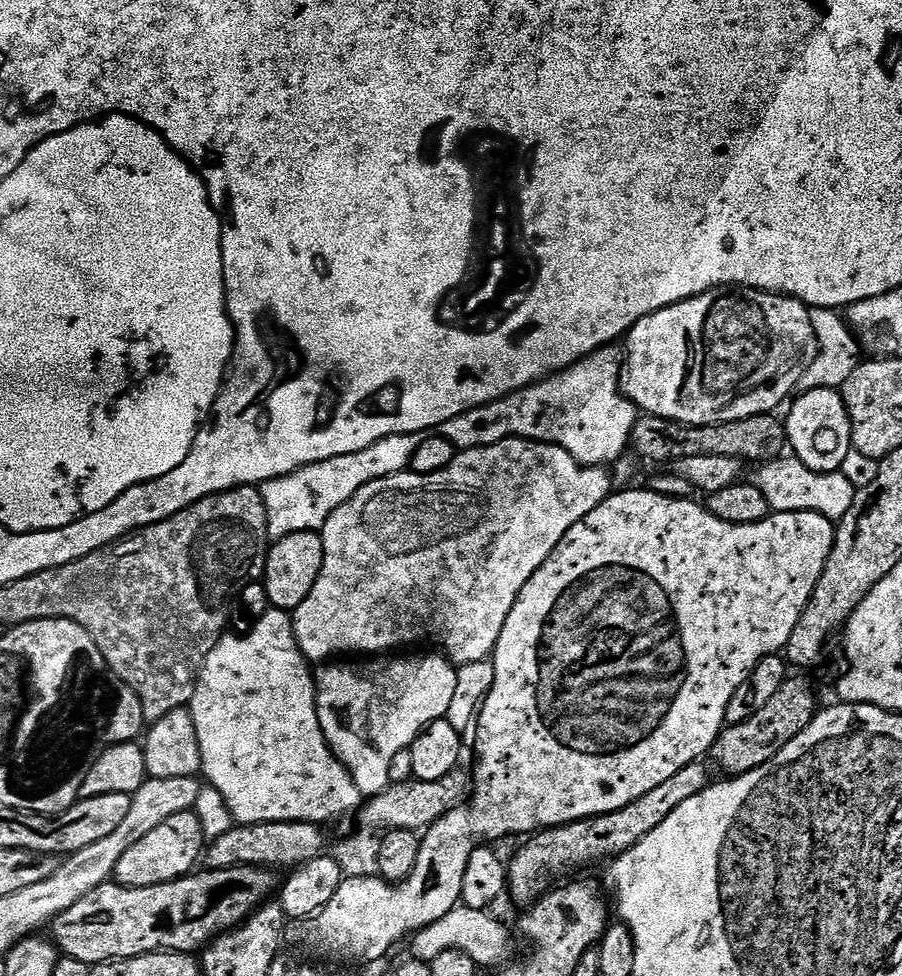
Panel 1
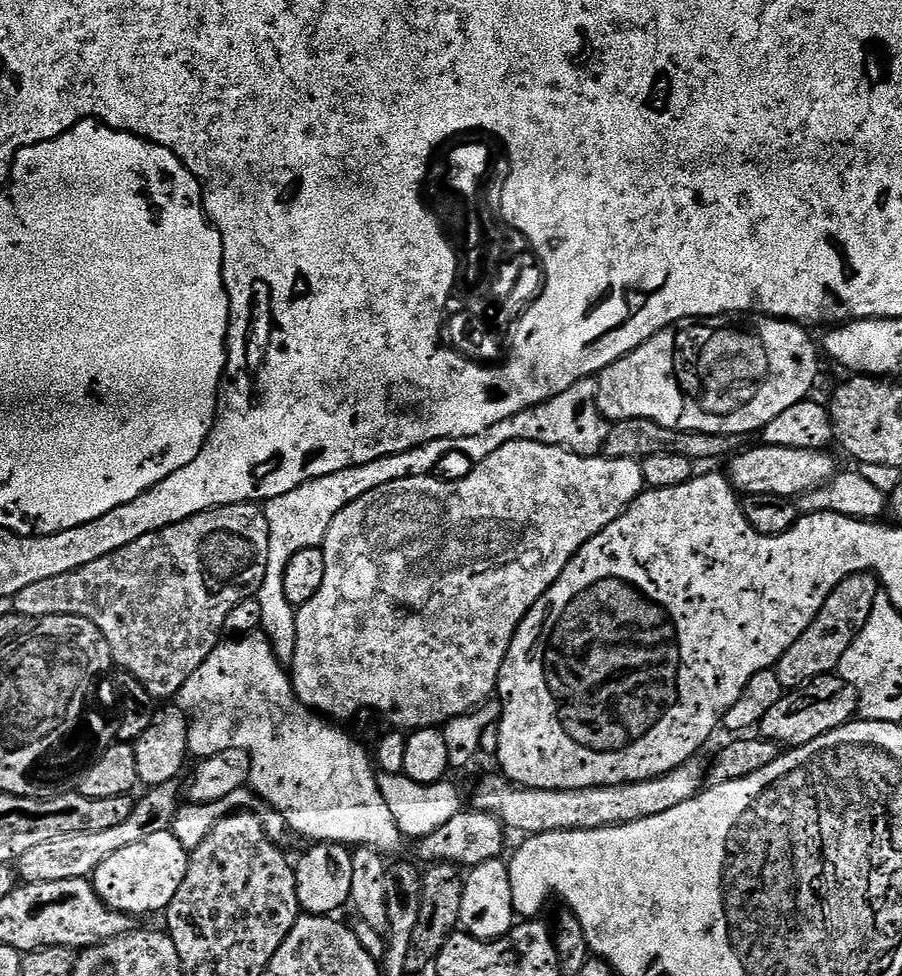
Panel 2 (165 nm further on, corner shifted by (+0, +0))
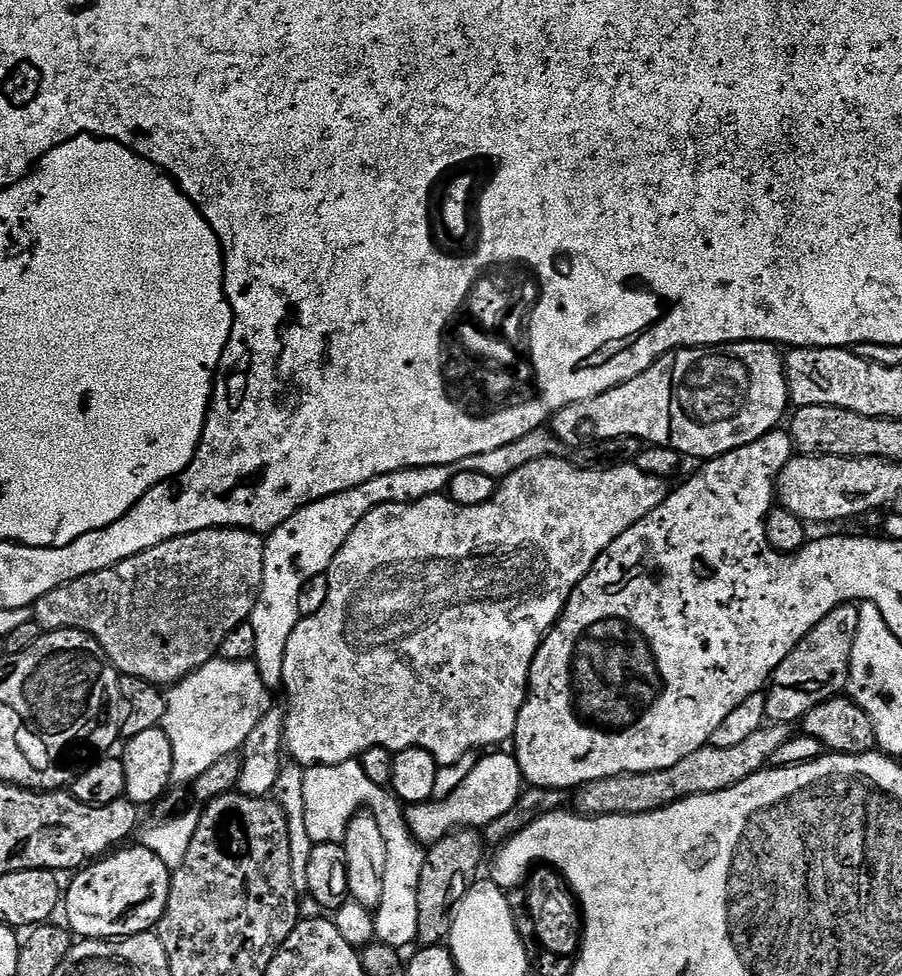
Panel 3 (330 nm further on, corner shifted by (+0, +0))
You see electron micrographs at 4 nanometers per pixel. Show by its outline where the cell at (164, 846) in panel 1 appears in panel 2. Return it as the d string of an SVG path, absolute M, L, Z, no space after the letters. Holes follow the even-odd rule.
M172 830L150 834L150 838L142 838L142 842L134 842L134 846L126 846L126 850L118 850L118 854L106 858L90 879L107 908L133 918L148 916L151 912L163 913L170 906L174 894L178 894L182 878L186 878L189 855Z

